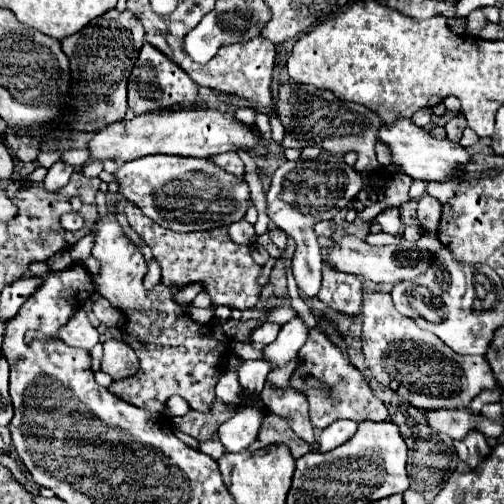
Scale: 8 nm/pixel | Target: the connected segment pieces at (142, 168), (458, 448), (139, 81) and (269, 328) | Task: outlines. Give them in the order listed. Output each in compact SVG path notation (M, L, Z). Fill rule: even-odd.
M157 154L153 158L137 158L137 162L125 162L117 168L115 176L119 180L119 192L127 200L135 202L159 226L175 232L229 226L247 212L249 186L205 158Z
M471 430L463 440L455 442L455 452L463 462L469 462L469 466L477 466L481 456L487 456L489 450L491 448L479 430Z
M145 44L139 52L139 58L135 62L135 68L129 76L129 108L135 114L153 112L159 108L175 108L175 106L187 106L189 102L197 100L197 84L177 66L171 58L165 58L161 50L153 50L153 46Z
M265 322L263 326L259 326L259 328L255 330L255 342L259 342L259 344L269 344L271 340L275 340L275 336L277 336L279 328L281 328L279 324Z

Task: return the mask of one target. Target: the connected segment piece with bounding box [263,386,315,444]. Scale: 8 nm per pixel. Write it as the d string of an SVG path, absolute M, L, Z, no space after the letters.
M265 386L263 388L263 402L273 414L287 418L291 430L299 438L313 444L315 434L313 434L313 424L309 420L309 412L307 412L307 398L297 392L299 390L293 390L293 388L279 390L273 386Z

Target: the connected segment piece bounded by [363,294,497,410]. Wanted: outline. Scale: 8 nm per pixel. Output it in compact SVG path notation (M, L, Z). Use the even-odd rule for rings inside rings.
M367 294L363 300L363 354L367 368L383 386L389 386L411 406L421 410L469 406L469 402L483 390L497 388L497 382L493 382L493 370L489 370L489 362L485 362L485 356L453 354L453 350L449 350L449 346L445 346L435 334L419 328L413 318L399 314L393 306L391 294Z

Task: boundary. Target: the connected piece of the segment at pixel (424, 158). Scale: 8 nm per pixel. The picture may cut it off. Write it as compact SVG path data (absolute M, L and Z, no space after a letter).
M407 118L397 120L395 126L391 128L383 126L379 130L379 140L389 144L393 154L393 164L399 164L405 174L423 182L431 182L431 180L445 182L445 178L453 178L453 174L457 174L457 166L469 166L469 158L471 158L471 152L461 144L455 144L451 140L435 140L429 136L425 128L415 126Z

